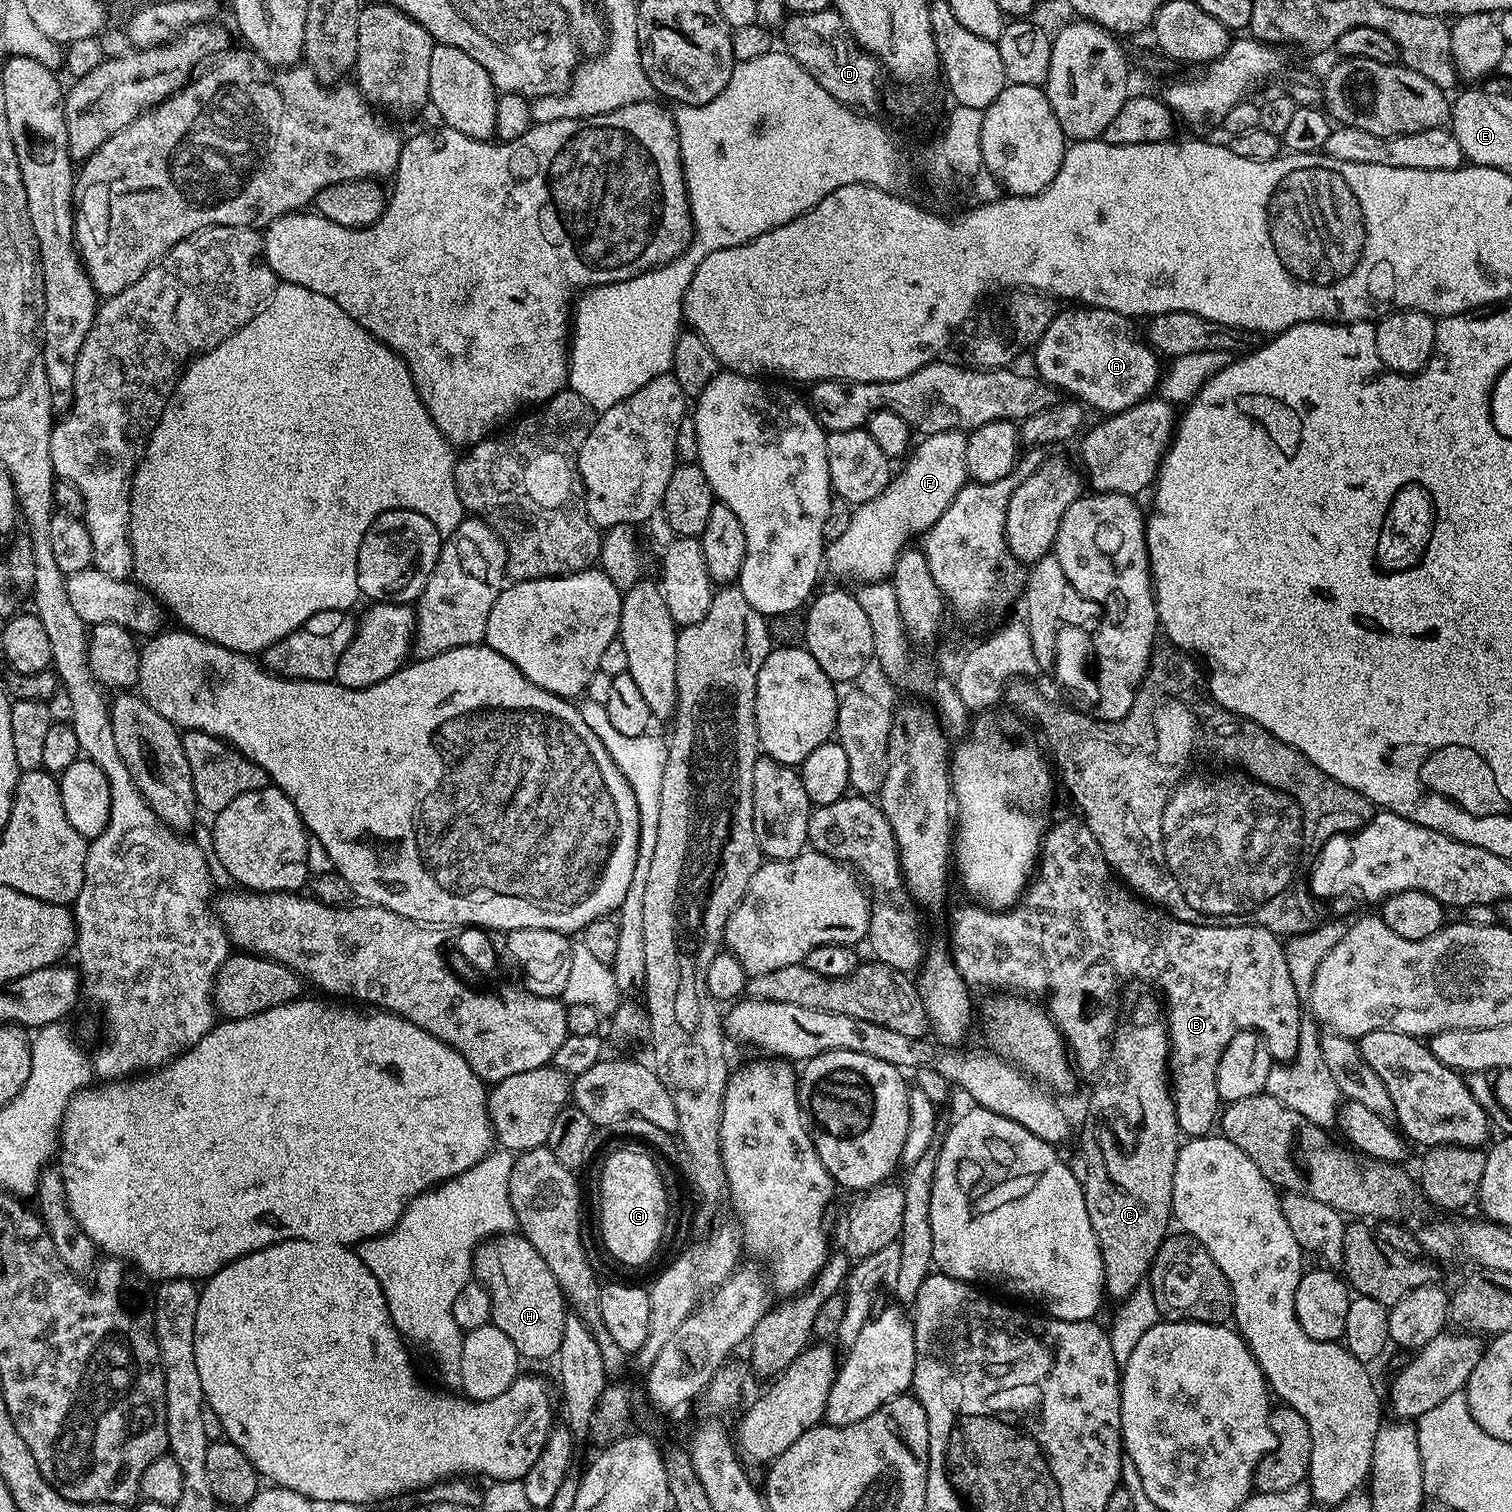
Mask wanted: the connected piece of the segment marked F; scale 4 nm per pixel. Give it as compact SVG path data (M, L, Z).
M939 432L924 436L911 449L910 455L903 461L901 472L897 471L888 481L886 490L878 498L870 498L870 502L857 504L851 509L852 517L848 520L848 528L844 528L836 536L836 541L826 548L826 568L840 580L856 580L857 585L884 582L893 575L895 563L904 548L909 547L911 536L923 537L936 525L938 518L946 514L950 502L969 483L966 466L966 444L968 437L963 432Z

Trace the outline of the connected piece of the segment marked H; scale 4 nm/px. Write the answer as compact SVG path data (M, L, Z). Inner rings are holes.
M501 1234L484 1241L472 1255L472 1275L490 1294L492 1303L492 1319L490 1323L498 1326L510 1342L518 1349L521 1357L528 1360L548 1360L559 1353L562 1346L562 1330L564 1319L570 1315L562 1290L558 1286L558 1278L550 1274L550 1266L542 1262L542 1254L530 1246L530 1242L522 1234Z

